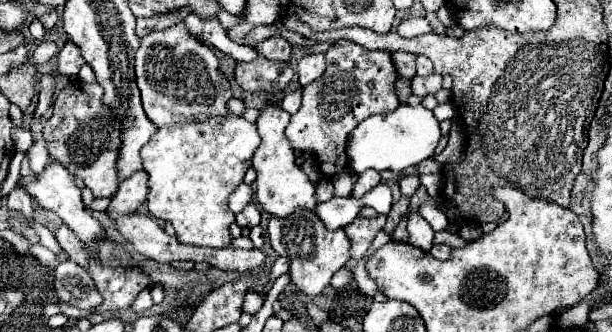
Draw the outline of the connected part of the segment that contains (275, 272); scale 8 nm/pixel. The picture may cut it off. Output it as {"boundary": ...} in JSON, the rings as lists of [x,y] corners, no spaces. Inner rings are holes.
{"boundary":[[[280,256],[280,258],[278,258],[274,264],[272,264],[272,268],[270,268],[270,274],[268,274],[268,282],[266,282],[264,292],[268,292],[268,288],[274,284],[274,280],[276,280],[280,274],[288,272],[288,268],[290,268],[290,258]]]}

